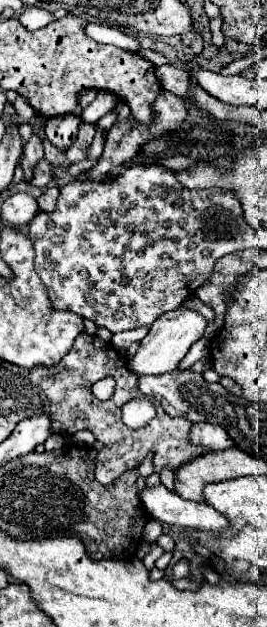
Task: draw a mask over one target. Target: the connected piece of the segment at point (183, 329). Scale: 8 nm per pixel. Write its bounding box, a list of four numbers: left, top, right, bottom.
[127,307,205,377]

